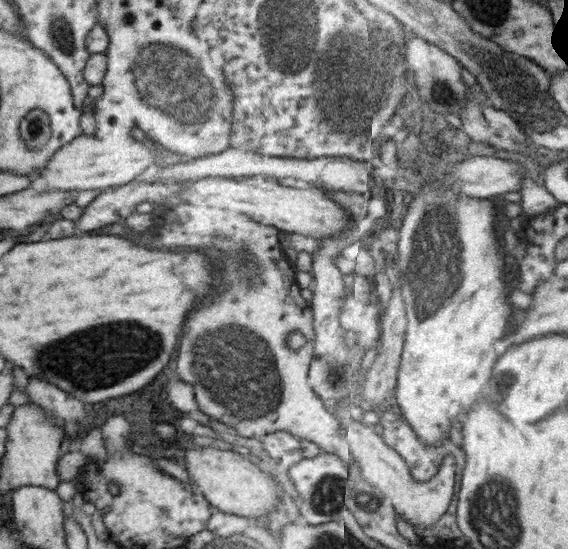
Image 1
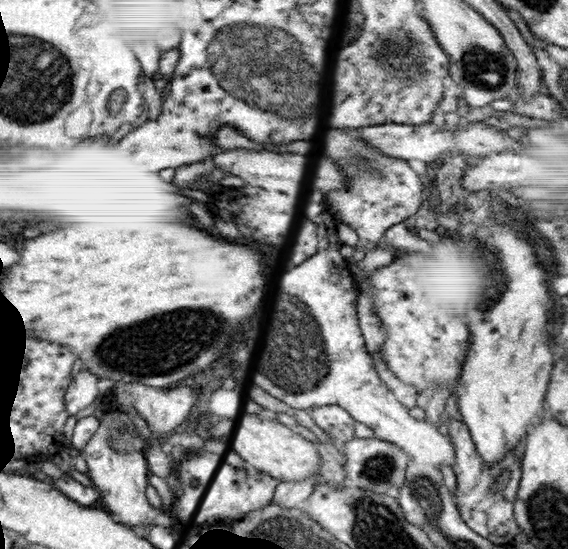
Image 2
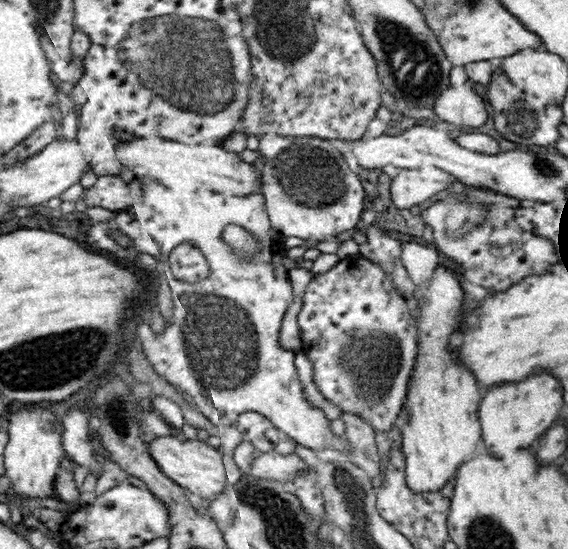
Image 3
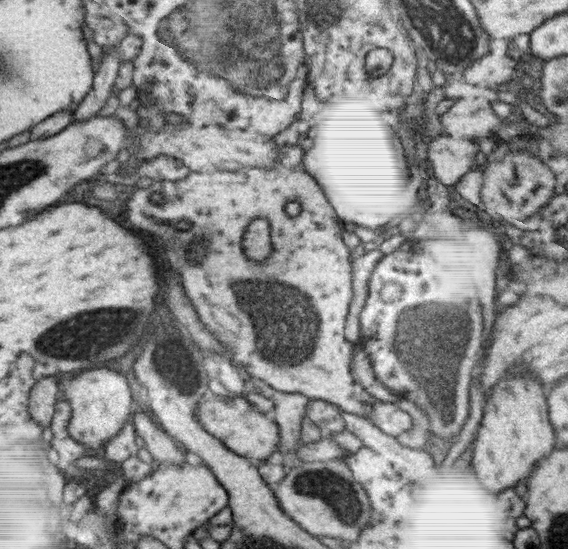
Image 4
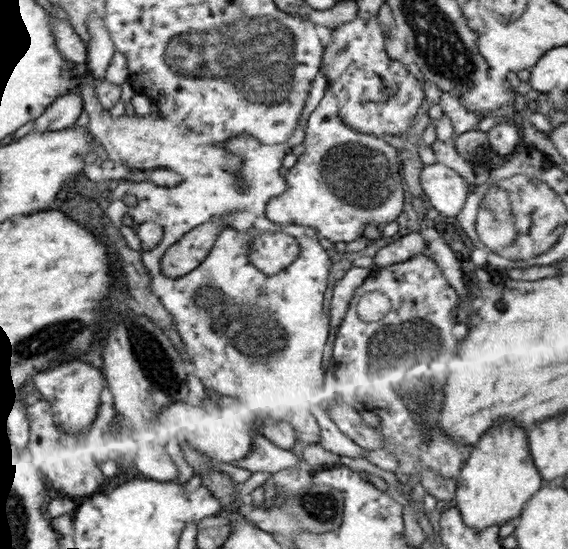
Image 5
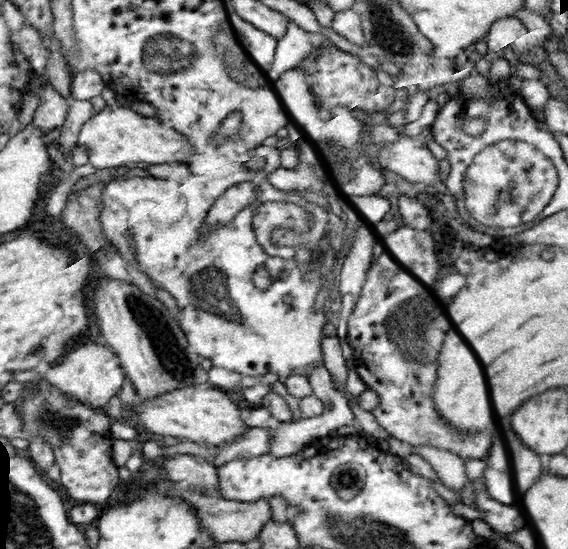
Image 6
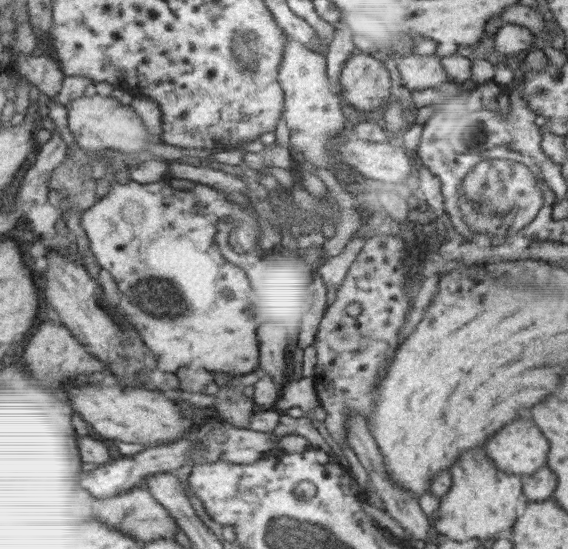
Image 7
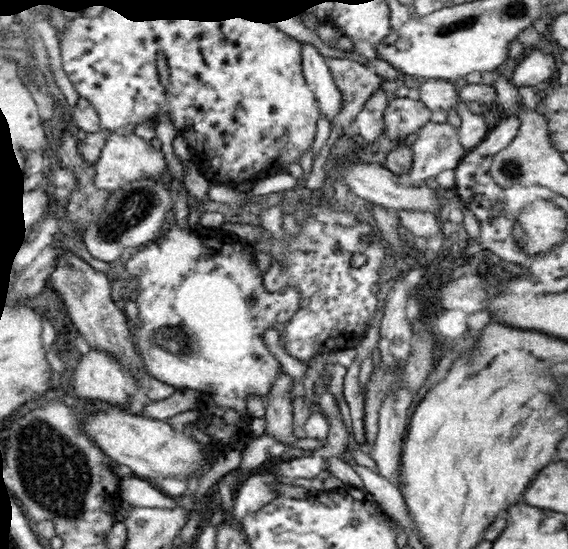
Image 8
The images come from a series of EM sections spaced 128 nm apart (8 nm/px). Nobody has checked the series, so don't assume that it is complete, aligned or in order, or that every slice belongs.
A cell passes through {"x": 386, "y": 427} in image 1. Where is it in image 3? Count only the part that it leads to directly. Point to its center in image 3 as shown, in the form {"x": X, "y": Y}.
{"x": 422, "y": 517}

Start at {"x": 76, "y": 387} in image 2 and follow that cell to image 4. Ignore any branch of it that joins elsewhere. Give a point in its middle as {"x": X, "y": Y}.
{"x": 42, "y": 400}

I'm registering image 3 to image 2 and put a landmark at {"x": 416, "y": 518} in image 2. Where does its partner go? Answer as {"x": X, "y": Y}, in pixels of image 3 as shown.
{"x": 344, "y": 530}

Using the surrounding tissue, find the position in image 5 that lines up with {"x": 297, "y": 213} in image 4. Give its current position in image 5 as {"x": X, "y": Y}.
{"x": 283, "y": 230}

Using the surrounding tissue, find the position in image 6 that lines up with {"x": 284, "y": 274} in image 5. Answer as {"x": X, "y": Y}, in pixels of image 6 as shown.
{"x": 300, "y": 254}

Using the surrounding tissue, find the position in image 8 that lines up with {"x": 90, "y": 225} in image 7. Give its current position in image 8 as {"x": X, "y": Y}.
{"x": 131, "y": 274}

